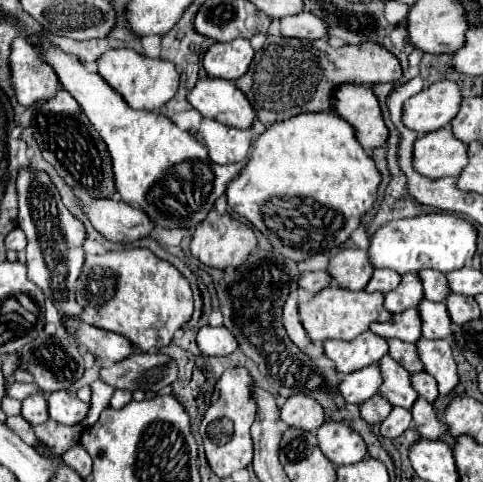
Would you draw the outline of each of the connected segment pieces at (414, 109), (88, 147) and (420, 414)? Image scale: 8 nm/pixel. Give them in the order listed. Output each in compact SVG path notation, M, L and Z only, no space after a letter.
M451 79L435 81L405 103L403 123L417 133L429 133L449 125L457 115L459 105L459 85Z
M61 91L57 93L57 97L41 101L41 105L33 105L31 111L33 111L31 119L33 137L39 143L45 161L49 161L57 169L61 179L77 193L81 201L109 199L117 191L113 163L105 141L91 127L81 105L77 105L77 101L67 91Z
M419 397L411 409L413 413L413 425L415 431L423 437L423 439L441 439L447 431L447 425L437 417L437 413L433 411L433 405L427 403L423 397Z

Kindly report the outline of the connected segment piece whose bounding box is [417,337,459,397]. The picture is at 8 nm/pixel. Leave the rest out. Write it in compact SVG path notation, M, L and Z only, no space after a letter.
M423 337L417 341L417 351L419 357L425 365L425 371L435 377L439 383L439 395L445 397L449 395L455 385L459 383L459 373L457 373L457 363L451 355L451 345L447 339L441 341L425 341Z

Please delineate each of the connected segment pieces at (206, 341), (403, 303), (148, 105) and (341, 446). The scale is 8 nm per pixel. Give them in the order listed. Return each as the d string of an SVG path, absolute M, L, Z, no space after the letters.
M205 325L197 333L197 345L205 357L209 355L229 355L233 353L239 343L225 327L211 327Z
M405 273L397 289L385 295L385 307L391 313L401 313L409 307L419 307L423 299L423 285L415 273Z
M109 49L99 57L97 65L99 65L99 75L117 93L121 93L133 109L155 111L161 105L165 105L177 93L179 87L179 71L171 61L151 59L133 49Z
M323 423L317 431L319 447L325 457L335 465L359 463L367 457L367 445L363 437L343 423Z

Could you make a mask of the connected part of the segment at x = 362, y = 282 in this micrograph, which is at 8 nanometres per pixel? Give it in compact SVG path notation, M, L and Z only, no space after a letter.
M343 249L329 257L331 277L347 289L365 289L373 275L373 265L365 249Z

